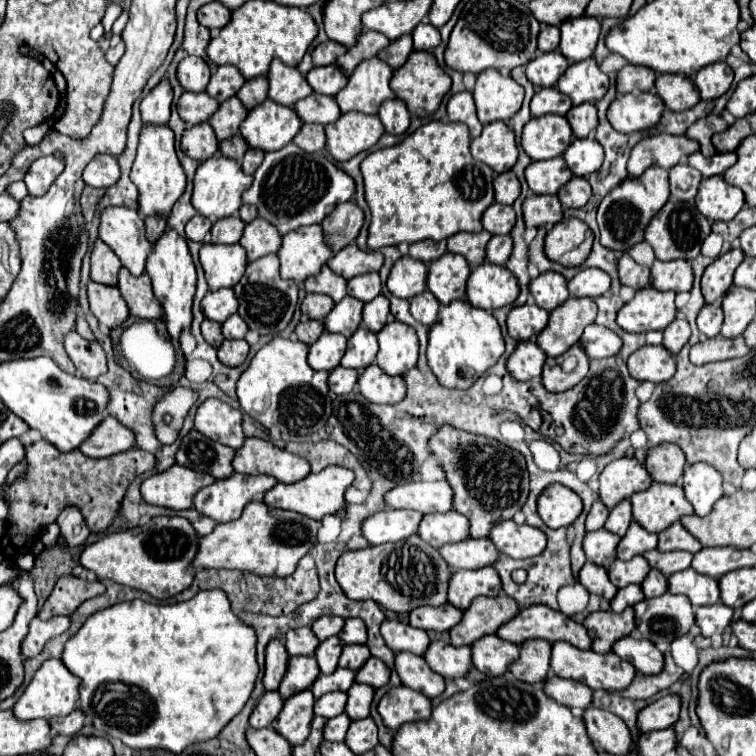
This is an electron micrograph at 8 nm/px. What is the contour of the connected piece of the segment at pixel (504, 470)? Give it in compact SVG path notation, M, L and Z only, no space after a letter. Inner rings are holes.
M440 428L432 438L430 448L442 462L446 478L454 490L454 510L470 520L472 538L488 538L496 522L512 520L524 506L524 500L528 498L528 470L524 456L516 450L456 428Z

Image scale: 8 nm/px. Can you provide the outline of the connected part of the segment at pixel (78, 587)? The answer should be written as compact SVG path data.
M62 576L58 578L44 608L38 612L38 618L50 620L54 616L72 616L82 602L100 596L104 590L106 590L104 584L98 580L86 582L76 576Z

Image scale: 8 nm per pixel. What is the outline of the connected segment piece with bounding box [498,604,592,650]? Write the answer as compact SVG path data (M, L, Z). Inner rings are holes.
M538 604L536 608L524 608L512 624L504 624L498 636L512 644L524 644L526 640L548 640L548 642L570 642L580 650L592 648L592 638L588 636L586 628L572 618L566 618L562 612L544 608Z

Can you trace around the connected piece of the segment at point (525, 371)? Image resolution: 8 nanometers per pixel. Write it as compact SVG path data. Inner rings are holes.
M526 340L516 346L516 350L508 358L506 366L508 366L508 372L512 378L516 378L518 382L526 382L526 380L532 380L542 374L542 366L544 366L546 358L548 356L544 354L544 350L538 348L536 342Z

